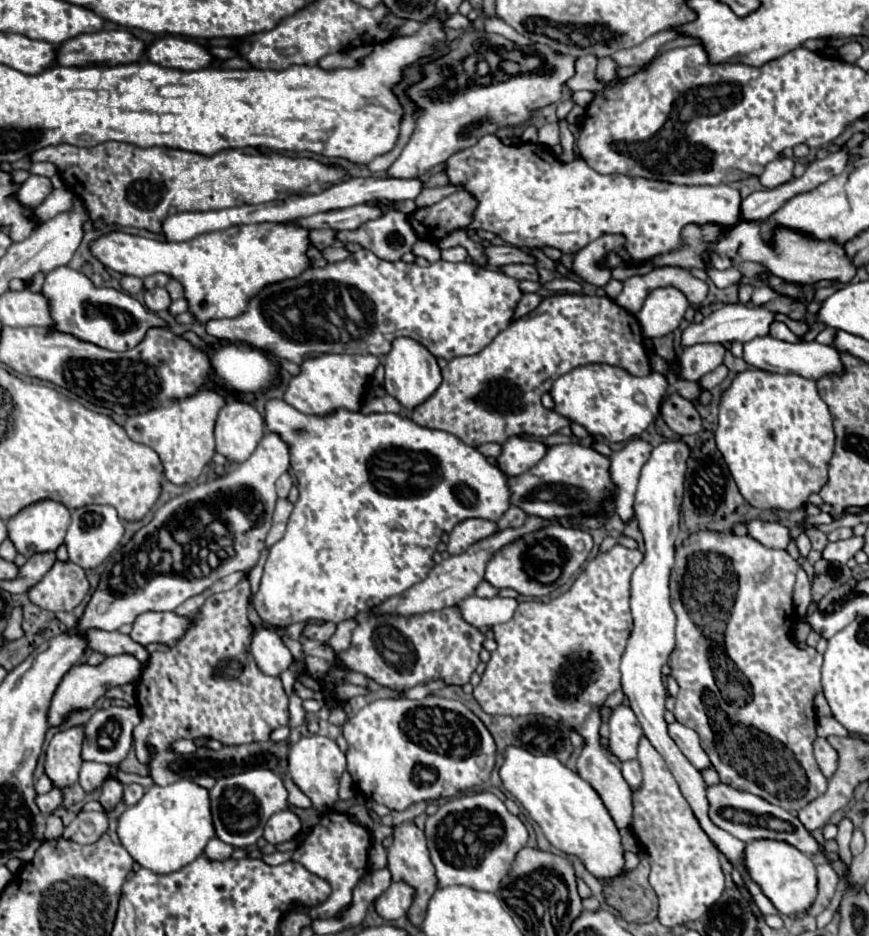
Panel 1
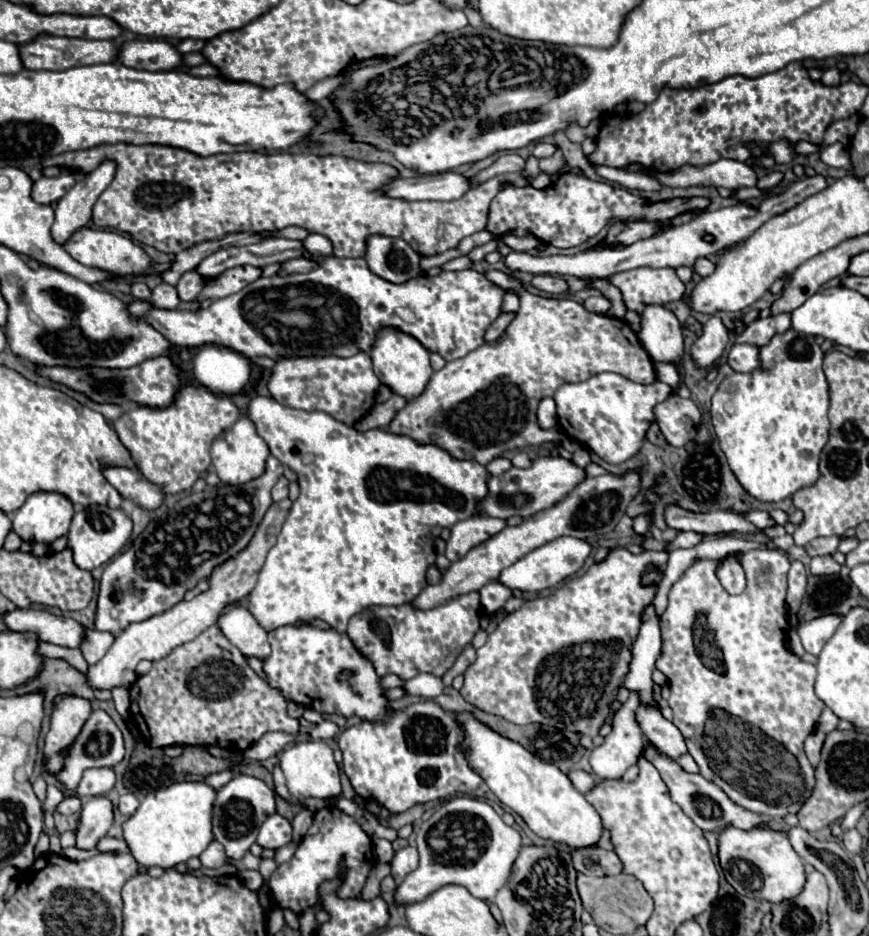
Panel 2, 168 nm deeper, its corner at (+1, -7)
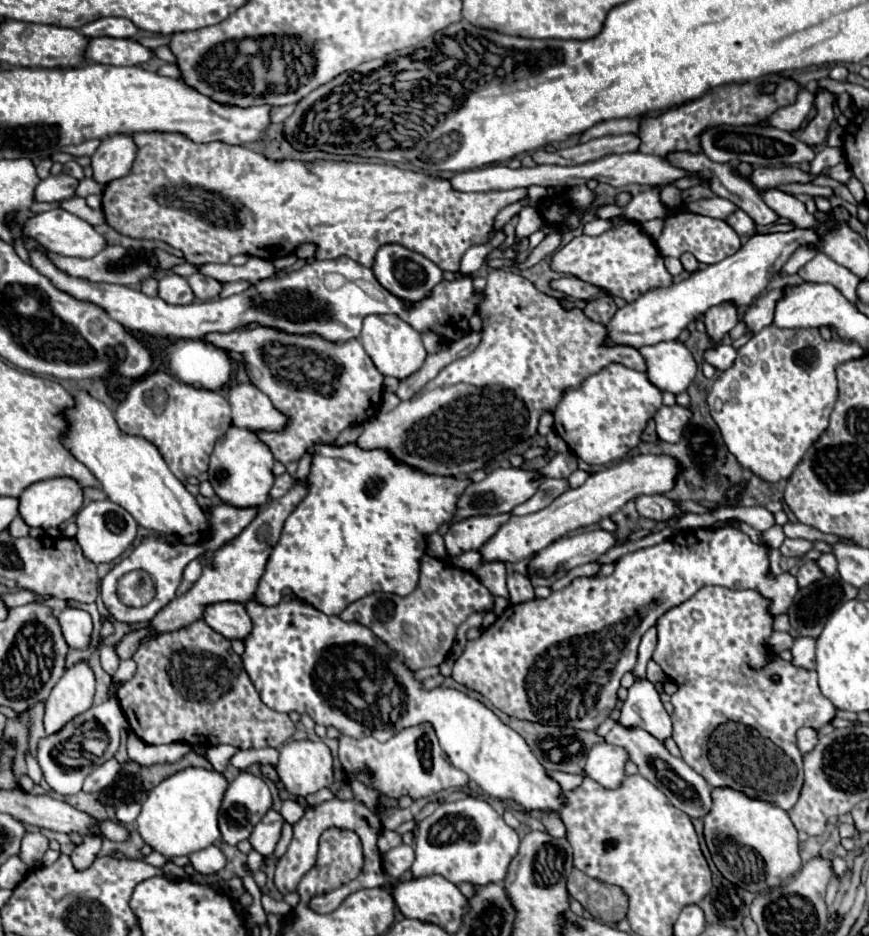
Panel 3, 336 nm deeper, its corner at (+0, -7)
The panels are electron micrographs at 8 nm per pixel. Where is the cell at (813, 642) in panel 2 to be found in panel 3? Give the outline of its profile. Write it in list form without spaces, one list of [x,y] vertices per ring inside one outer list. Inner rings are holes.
[[[801,637],[791,647],[793,659],[791,665],[803,667],[803,669],[815,669],[815,639]]]

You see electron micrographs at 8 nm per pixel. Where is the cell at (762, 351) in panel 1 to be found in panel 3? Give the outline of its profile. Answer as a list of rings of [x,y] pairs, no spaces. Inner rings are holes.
[[[717,345],[703,353],[703,359],[719,371],[725,371],[727,367],[731,367],[735,357],[737,357],[737,351],[731,345]]]

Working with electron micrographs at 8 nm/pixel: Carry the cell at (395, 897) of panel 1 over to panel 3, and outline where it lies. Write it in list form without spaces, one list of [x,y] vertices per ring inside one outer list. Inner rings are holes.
[[[469,797],[463,801],[441,803],[433,815],[419,823],[415,833],[413,877],[441,875],[451,883],[503,883],[509,861],[519,849],[519,835],[503,817],[483,799]]]

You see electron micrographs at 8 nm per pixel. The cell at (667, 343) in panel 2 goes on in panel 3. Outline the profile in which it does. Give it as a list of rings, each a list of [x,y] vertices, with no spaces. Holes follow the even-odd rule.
[[[663,341],[651,347],[641,347],[639,353],[645,359],[645,375],[657,389],[679,395],[687,391],[695,379],[697,365],[689,349],[679,341]]]

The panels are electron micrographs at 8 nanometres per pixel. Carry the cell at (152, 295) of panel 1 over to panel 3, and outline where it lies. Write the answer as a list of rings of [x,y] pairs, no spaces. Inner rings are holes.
[[[169,273],[159,279],[159,297],[171,305],[189,305],[195,299],[187,279],[177,273]]]

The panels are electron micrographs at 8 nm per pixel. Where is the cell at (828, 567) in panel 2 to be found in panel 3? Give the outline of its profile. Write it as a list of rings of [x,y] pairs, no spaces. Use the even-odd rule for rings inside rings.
[[[805,561],[797,571],[797,585],[807,587],[807,585],[811,585],[813,581],[817,581],[821,577],[823,577],[823,573],[819,571],[819,567],[813,561]]]

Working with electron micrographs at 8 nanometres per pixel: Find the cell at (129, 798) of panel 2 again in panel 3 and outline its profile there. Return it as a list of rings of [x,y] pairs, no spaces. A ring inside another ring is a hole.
[[[127,803],[127,805],[119,805],[119,807],[115,809],[115,815],[117,815],[117,819],[119,819],[121,823],[133,823],[133,821],[137,819],[139,811],[141,811],[141,805],[137,805],[137,803]]]

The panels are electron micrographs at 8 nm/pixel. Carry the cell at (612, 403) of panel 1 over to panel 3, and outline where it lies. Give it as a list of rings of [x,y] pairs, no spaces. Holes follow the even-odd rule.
[[[613,363],[591,375],[579,389],[565,393],[553,413],[555,431],[577,455],[577,459],[589,465],[607,465],[637,447],[647,419],[651,419],[659,407],[661,391],[647,379],[645,373]]]

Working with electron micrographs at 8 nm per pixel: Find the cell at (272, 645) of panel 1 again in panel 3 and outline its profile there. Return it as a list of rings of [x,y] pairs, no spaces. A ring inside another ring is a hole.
[[[221,601],[203,609],[203,621],[227,639],[245,639],[251,633],[251,619],[243,603]]]

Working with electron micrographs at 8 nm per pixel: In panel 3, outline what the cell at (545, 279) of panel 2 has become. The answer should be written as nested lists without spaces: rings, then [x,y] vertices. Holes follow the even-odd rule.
[[[563,277],[563,279],[557,279],[551,283],[553,289],[569,295],[571,299],[583,299],[583,301],[589,301],[593,297],[597,297],[603,289],[599,289],[597,285],[589,285],[577,277]]]

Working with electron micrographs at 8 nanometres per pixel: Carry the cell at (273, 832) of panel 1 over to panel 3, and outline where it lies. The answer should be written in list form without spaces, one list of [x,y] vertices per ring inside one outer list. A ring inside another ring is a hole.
[[[267,811],[249,837],[251,847],[259,851],[263,857],[273,855],[273,849],[281,837],[281,827],[283,827],[283,817],[277,811]]]

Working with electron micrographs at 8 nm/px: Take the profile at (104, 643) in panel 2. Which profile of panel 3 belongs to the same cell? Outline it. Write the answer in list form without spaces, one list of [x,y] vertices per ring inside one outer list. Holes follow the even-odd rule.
[[[65,607],[59,613],[59,623],[63,629],[63,635],[69,643],[69,647],[77,647],[77,649],[85,649],[89,645],[91,639],[91,615],[83,609],[75,609],[75,607]]]

